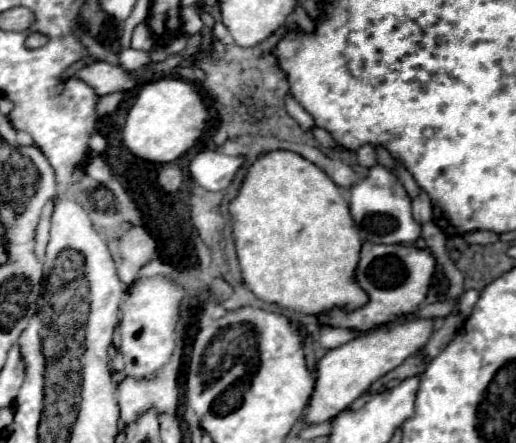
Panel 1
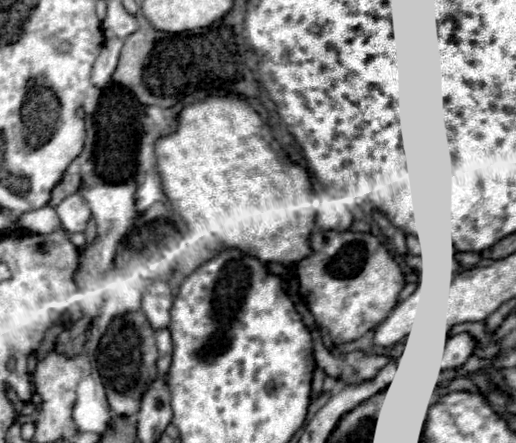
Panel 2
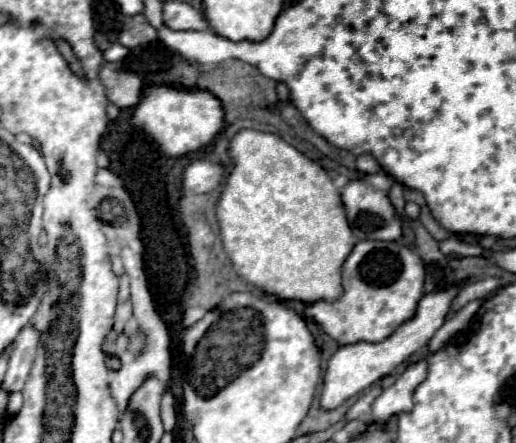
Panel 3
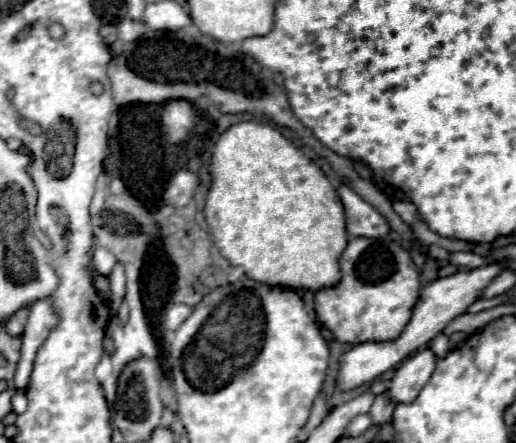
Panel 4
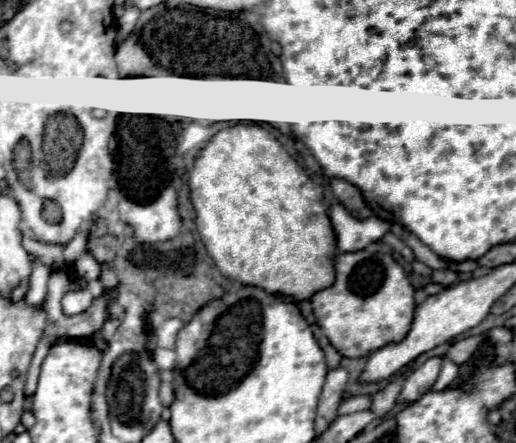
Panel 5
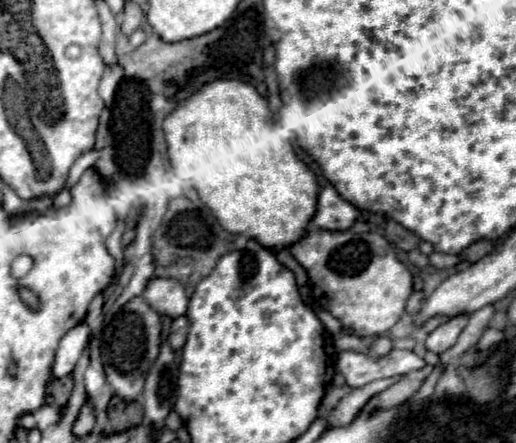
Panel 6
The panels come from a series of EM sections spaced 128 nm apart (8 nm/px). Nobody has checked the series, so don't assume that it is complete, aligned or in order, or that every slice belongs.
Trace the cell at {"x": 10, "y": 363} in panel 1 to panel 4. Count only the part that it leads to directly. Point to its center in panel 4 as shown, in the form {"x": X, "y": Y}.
{"x": 42, "y": 319}

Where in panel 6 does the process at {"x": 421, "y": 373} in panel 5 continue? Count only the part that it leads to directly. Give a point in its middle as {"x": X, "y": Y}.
{"x": 445, "y": 338}

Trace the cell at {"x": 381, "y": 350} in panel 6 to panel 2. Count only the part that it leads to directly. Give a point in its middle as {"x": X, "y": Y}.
{"x": 355, "y": 368}

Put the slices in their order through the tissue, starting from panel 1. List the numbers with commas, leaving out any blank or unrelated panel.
1, 3, 4, 5, 2, 6

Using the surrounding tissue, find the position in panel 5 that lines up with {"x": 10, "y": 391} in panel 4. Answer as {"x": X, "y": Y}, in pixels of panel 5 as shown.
{"x": 10, "y": 403}

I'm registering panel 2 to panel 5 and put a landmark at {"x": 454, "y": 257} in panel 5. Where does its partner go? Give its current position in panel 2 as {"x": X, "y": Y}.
{"x": 475, "y": 242}

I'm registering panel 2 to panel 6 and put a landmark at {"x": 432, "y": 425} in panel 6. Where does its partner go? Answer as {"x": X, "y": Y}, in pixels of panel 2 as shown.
{"x": 453, "y": 427}

